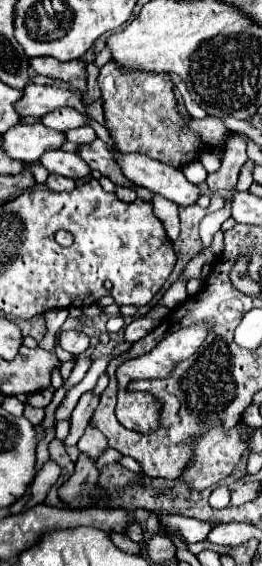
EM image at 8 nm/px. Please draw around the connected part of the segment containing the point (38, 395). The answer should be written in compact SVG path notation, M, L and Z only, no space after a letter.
M39 390L39 392L35 392L35 394L29 394L25 404L35 406L35 408L45 408L45 406L51 402L51 398L53 398L53 392L51 392L51 390Z

